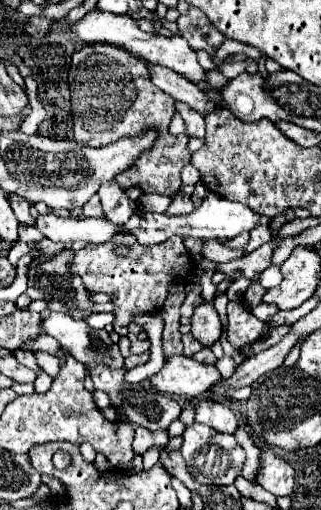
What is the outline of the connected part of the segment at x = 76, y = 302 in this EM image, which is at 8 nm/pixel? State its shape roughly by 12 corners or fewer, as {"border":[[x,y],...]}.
{"border":[[73,249],[39,263],[31,251],[31,299],[47,301],[47,313],[91,309],[91,293],[69,273]]}

